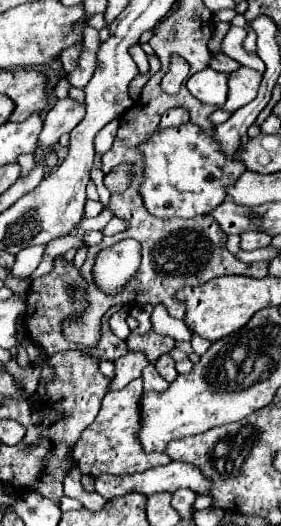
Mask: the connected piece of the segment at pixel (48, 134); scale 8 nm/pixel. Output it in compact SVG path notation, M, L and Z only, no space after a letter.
M69 97L59 99L45 115L43 131L39 135L37 147L39 149L55 147L59 143L59 137L63 133L71 133L71 129L81 121L83 109L85 109L83 103L75 103Z

